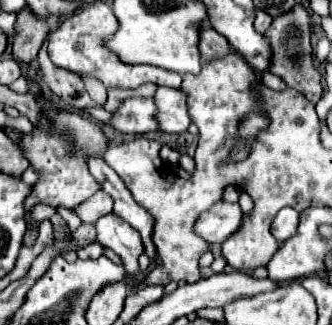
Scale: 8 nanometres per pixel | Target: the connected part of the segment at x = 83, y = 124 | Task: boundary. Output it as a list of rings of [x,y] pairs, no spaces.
[[[43,100],[45,114],[53,120],[53,132],[47,134],[43,130],[37,130],[31,136],[23,136],[23,152],[29,164],[41,174],[41,180],[35,184],[33,194],[25,200],[27,214],[31,206],[37,202],[45,202],[49,206],[65,206],[65,208],[75,208],[83,200],[91,198],[99,186],[95,178],[89,174],[85,166],[85,154],[103,154],[107,148],[107,138],[103,136],[103,130],[99,128],[97,122],[83,118],[77,112],[51,112],[51,104]]]

